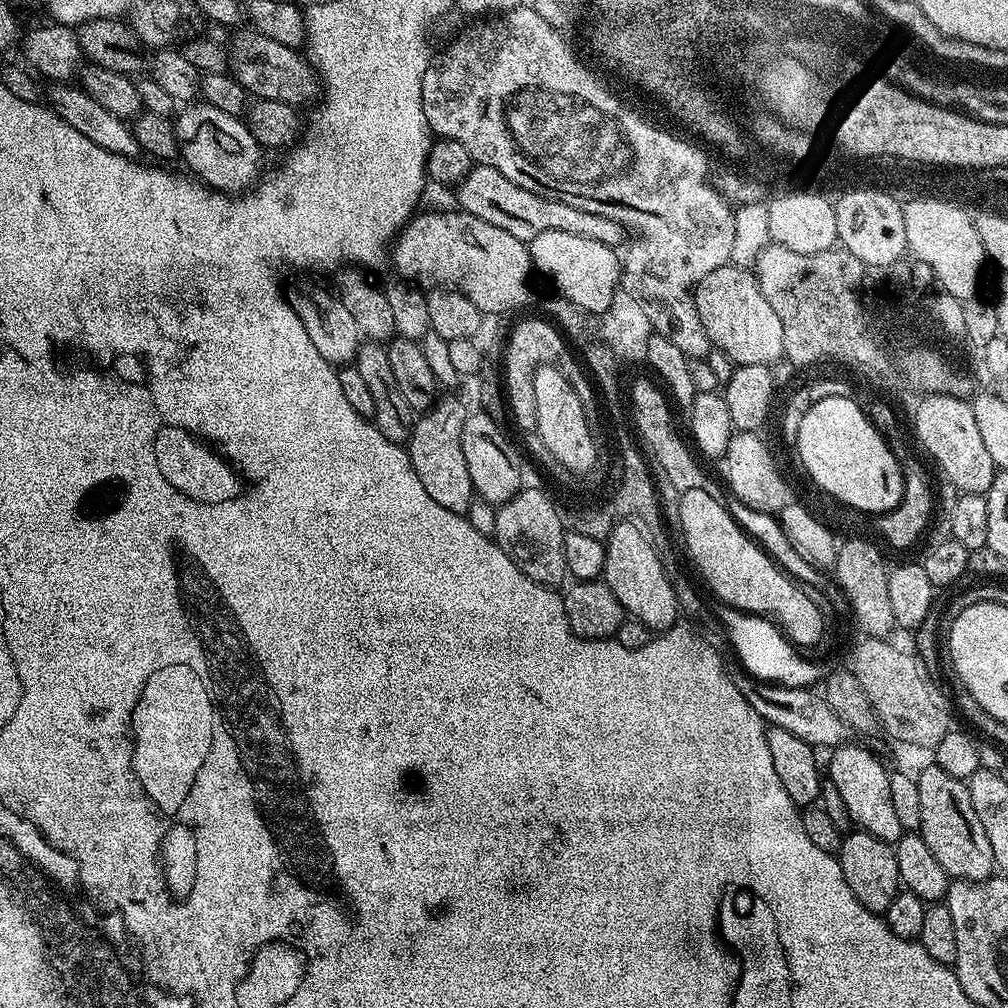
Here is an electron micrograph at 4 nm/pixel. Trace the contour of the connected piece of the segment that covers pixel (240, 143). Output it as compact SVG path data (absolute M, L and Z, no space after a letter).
M188 102L175 113L174 127L179 159L181 161L184 159L185 166L189 168L187 171L197 181L225 194L247 193L257 183L258 177L261 175L262 149L260 143L254 138L254 134L250 134L247 123L241 117L231 116L226 114L226 110L218 110L203 102Z

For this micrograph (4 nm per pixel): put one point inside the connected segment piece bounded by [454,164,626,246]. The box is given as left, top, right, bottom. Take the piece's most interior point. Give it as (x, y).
(488, 195)

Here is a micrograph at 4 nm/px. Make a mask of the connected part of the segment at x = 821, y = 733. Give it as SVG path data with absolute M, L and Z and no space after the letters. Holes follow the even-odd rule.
M740 674L735 677L738 690L742 690L742 698L758 710L758 714L764 719L765 725L782 730L790 730L802 738L802 742L812 745L817 750L835 749L843 745L849 739L850 730L834 710L824 701L823 695L811 687L788 688L786 685L776 683L765 683L763 680L753 679L747 674ZM816 691L816 692L814 692Z

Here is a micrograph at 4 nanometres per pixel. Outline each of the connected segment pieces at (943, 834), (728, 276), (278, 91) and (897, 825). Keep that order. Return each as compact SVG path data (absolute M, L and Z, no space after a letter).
M934 762L928 764L916 776L921 803L918 834L951 879L988 879L996 868L993 850L990 838L987 837L986 830L974 811L967 783L946 773L946 770L942 770Z
M726 263L718 270L710 270L694 289L698 318L710 338L713 349L725 352L733 365L775 365L784 355L782 321L774 314L774 306L766 302L755 271Z
M247 31L233 38L232 56L230 52L231 75L235 76L245 92L261 100L286 102L293 106L301 106L307 100L315 101L321 95L322 81L316 75L316 69L297 49L274 42L274 38L266 38L266 34L261 32Z
M845 743L831 753L832 761L826 764L826 776L833 780L833 788L842 794L853 825L859 831L882 838L882 842L895 845L905 835L905 830L902 822L898 822L898 813L894 811L894 801L890 798L889 769L884 769L883 762L870 749L852 743Z

